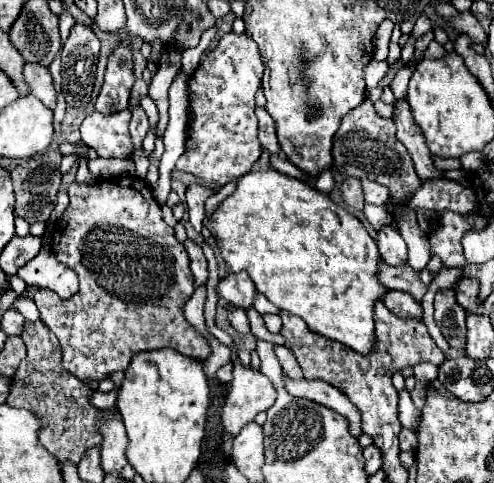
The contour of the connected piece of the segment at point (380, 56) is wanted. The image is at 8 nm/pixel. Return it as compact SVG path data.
M383 20L377 34L375 34L375 42L373 42L373 58L375 60L385 60L387 58L387 46L389 46L389 38L393 32L393 22L391 20Z

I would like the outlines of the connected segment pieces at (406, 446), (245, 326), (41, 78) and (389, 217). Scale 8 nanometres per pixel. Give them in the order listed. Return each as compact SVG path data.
M402 428L399 433L399 446L403 452L415 450L415 448L417 448L417 436L415 436L415 432Z
M231 308L229 310L229 322L239 334L249 334L249 318L247 318L247 314L243 310Z
M25 64L25 80L27 80L33 96L37 96L45 106L55 108L57 92L53 88L53 80L51 80L51 74L47 68Z
M373 204L365 206L365 216L371 222L371 226L379 232L385 224L393 224L393 214L389 214L385 208L375 208Z

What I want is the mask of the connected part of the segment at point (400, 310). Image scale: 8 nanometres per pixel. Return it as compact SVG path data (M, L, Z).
M389 290L387 296L383 296L383 304L399 318L421 318L421 304L417 304L407 292Z

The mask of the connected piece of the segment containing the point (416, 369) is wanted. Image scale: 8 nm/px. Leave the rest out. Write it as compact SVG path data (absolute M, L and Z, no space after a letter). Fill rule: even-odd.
M420 362L413 367L414 377L423 385L435 380L438 376L438 366L430 362Z

